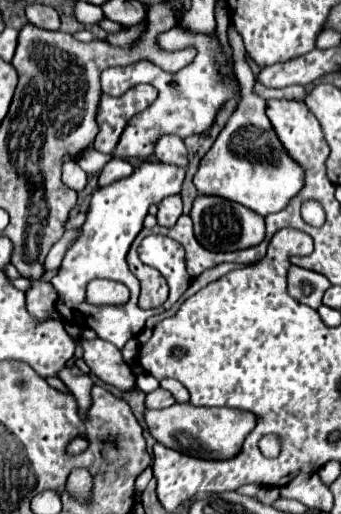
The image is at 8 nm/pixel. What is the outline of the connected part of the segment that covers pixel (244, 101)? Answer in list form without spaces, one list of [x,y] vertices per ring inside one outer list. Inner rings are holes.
[[[232,24],[228,26],[228,36],[234,50],[234,70],[242,88],[242,98],[214,146],[202,158],[194,176],[194,184],[200,194],[220,196],[238,202],[260,216],[268,216],[286,208],[286,204],[290,204],[290,200],[302,190],[304,172],[302,166],[290,158],[286,148],[282,148],[282,142],[278,140],[278,134],[266,116],[266,100],[254,92],[256,78],[244,60],[242,36],[238,36]]]

